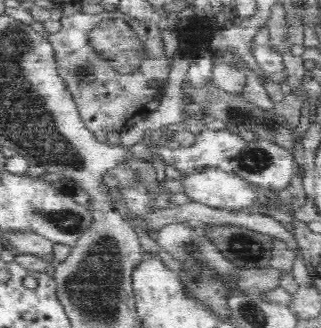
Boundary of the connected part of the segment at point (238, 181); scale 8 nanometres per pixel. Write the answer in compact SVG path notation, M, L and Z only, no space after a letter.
M210 166L200 172L185 176L181 183L184 193L192 202L202 203L214 209L243 211L256 202L256 191L234 172Z

